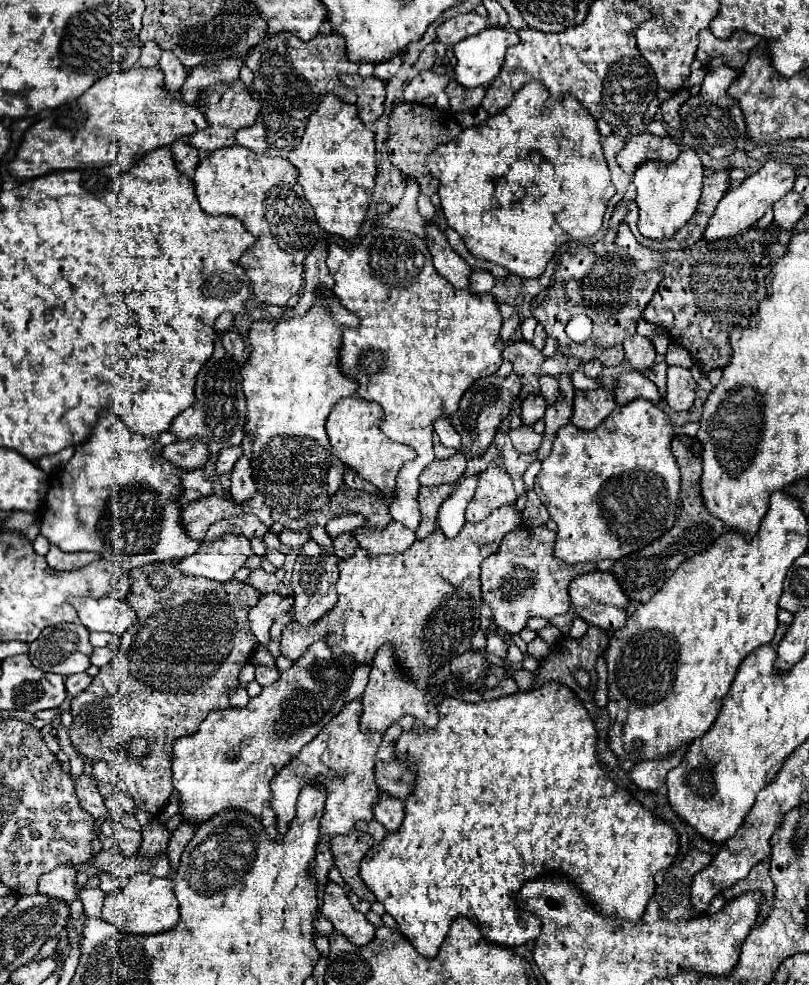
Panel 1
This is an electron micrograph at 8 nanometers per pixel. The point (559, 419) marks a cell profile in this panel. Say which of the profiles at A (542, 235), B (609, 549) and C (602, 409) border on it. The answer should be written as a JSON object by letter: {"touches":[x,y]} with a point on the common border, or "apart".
{"A":"apart","B":{"touches":[553,439]},"C":{"touches":[572,406]}}

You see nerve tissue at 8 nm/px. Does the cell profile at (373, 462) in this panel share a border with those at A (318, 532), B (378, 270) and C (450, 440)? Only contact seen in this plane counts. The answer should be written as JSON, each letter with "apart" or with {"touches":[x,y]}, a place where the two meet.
{"A":"apart","B":{"touches":[390,438]},"C":"apart"}

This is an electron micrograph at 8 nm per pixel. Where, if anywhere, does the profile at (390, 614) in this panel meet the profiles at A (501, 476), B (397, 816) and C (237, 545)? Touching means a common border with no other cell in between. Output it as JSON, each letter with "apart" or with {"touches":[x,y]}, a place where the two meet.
{"A":{"touches":[490,513]},"B":"apart","C":"apart"}

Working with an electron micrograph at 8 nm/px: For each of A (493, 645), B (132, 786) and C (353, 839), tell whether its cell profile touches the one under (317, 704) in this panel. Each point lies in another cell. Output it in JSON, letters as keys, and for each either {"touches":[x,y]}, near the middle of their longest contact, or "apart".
{"A":"apart","B":{"touches":[189,735]},"C":"apart"}

